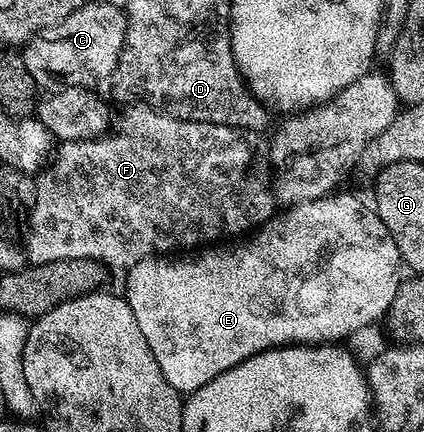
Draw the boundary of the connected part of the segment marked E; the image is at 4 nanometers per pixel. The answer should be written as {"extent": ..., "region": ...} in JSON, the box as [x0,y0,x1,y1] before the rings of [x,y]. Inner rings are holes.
{"extent":[123,193,403,395],"region":[[[340,193],[286,208],[282,212],[285,213],[282,217],[280,215],[270,217],[264,225],[236,243],[217,243],[212,247],[190,252],[188,255],[154,255],[135,263],[133,268],[124,274],[123,296],[129,302],[131,311],[135,311],[135,323],[139,323],[139,331],[143,331],[143,339],[147,339],[147,347],[151,347],[151,355],[155,355],[155,363],[159,363],[159,371],[163,371],[167,383],[171,383],[171,387],[175,387],[178,393],[182,395],[193,393],[211,379],[215,379],[215,375],[223,375],[223,371],[268,349],[280,349],[287,345],[341,343],[344,342],[344,337],[367,328],[372,321],[380,322],[386,316],[403,280],[401,253],[397,250],[395,239],[381,222],[381,216],[376,208],[369,206],[368,209],[359,198],[352,197],[349,193]]]}

